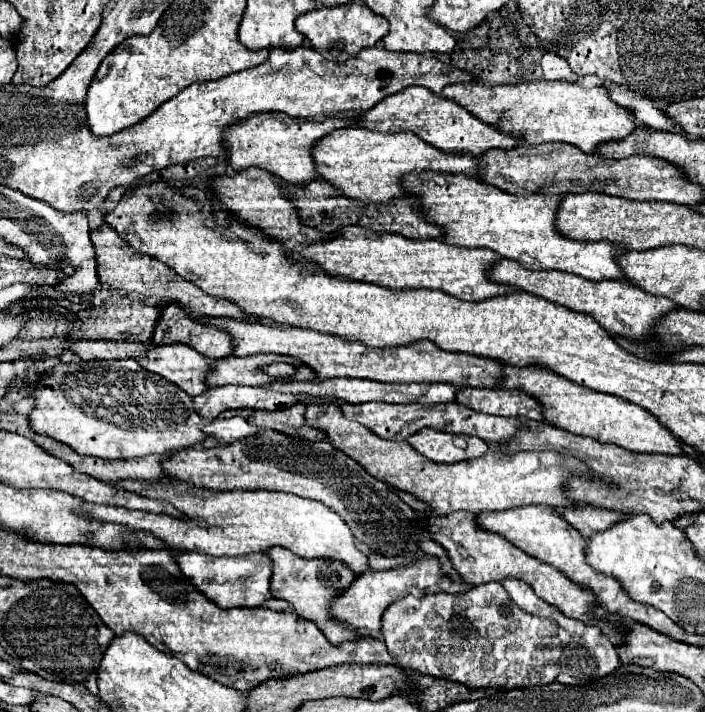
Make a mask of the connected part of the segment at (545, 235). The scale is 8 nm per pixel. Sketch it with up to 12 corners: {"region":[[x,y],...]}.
{"region":[[406,175],[458,247],[590,281],[624,277],[612,241],[556,229],[560,195],[474,177]]}

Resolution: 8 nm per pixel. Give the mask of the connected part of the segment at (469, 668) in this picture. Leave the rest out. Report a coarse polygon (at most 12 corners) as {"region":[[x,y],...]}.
{"region":[[498,581],[382,615],[404,671],[470,689],[558,679],[570,633]]}

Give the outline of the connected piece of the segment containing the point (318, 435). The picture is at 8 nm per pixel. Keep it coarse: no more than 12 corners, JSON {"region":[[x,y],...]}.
{"region":[[304,403],[286,411],[238,411],[248,423],[290,437],[326,439],[304,421]]}

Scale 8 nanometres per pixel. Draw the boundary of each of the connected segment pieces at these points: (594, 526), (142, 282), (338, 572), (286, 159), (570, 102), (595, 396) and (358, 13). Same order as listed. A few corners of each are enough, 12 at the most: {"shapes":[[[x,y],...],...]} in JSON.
{"shapes":[[[598,507],[560,511],[582,537],[604,531],[622,513]],[[110,225],[92,231],[98,279],[110,289],[158,295],[190,315],[262,325],[130,247]],[[268,549],[272,597],[314,621],[334,647],[366,635],[332,617],[356,579],[332,559]],[[260,113],[224,133],[234,171],[318,179],[312,149],[356,119]],[[454,83],[440,93],[532,145],[586,153],[642,123],[604,85]],[[510,367],[548,423],[634,453],[684,453],[648,409]],[[358,1],[318,7],[296,29],[324,59],[374,47],[390,23]]]}

